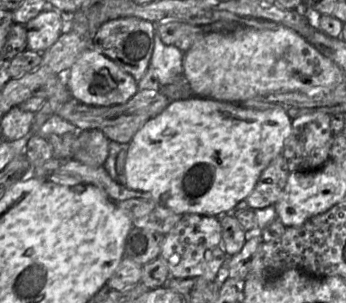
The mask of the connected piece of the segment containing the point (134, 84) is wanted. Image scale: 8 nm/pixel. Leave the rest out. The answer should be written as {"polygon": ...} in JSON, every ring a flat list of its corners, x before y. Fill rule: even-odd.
{"polygon":[[92,46,84,50,65,75,71,97,89,106,111,107,129,101,139,90,138,82]]}

